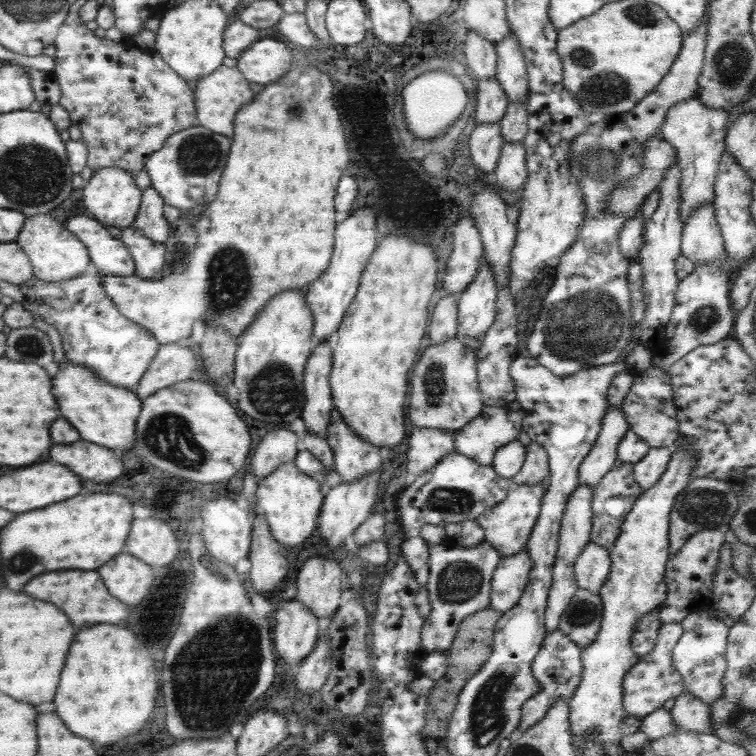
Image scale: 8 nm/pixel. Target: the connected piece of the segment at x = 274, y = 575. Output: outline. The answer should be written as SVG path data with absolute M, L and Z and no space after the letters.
M252 516L252 542L249 556L252 569L247 573L249 585L262 599L276 594L276 588L288 574L288 562L280 553L282 544L270 532L264 516Z

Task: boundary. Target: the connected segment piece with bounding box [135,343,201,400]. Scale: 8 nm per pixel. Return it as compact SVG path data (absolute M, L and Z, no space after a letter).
M161 343L135 393L141 400L148 398L161 388L191 379L200 367L201 363L189 347L182 347L179 343Z

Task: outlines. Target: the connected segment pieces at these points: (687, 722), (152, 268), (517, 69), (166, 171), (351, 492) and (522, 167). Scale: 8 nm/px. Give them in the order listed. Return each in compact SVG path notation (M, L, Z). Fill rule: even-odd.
M688 690L681 692L675 699L674 707L669 714L678 730L716 734L712 727L710 706L695 698Z
M132 226L122 228L120 240L132 255L136 266L136 276L143 279L152 278L162 270L164 260L166 260L162 244L148 240Z
M510 32L495 44L497 58L496 78L509 103L526 102L529 97L529 83L526 61L516 35Z
M200 125L175 132L166 139L164 146L146 161L145 169L150 176L151 187L156 189L165 204L180 210L198 209L202 202L212 202L218 192L218 180L224 172L231 138L212 132ZM192 186L204 190L204 196L196 200L188 194Z
M376 472L362 476L354 480L352 484L336 484L334 488L324 493L325 497L321 506L317 528L322 532L322 538L326 546L338 548L344 544L348 536L352 536L358 528L372 513L372 506L377 499L379 476Z
M505 142L499 162L492 172L493 182L504 190L518 190L527 180L526 152L523 142Z

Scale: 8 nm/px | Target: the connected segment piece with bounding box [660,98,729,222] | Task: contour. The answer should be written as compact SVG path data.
M697 98L673 105L667 113L660 135L674 148L680 166L680 217L685 222L692 209L704 201L714 200L714 181L718 175L721 155L725 151L728 110L711 109Z

